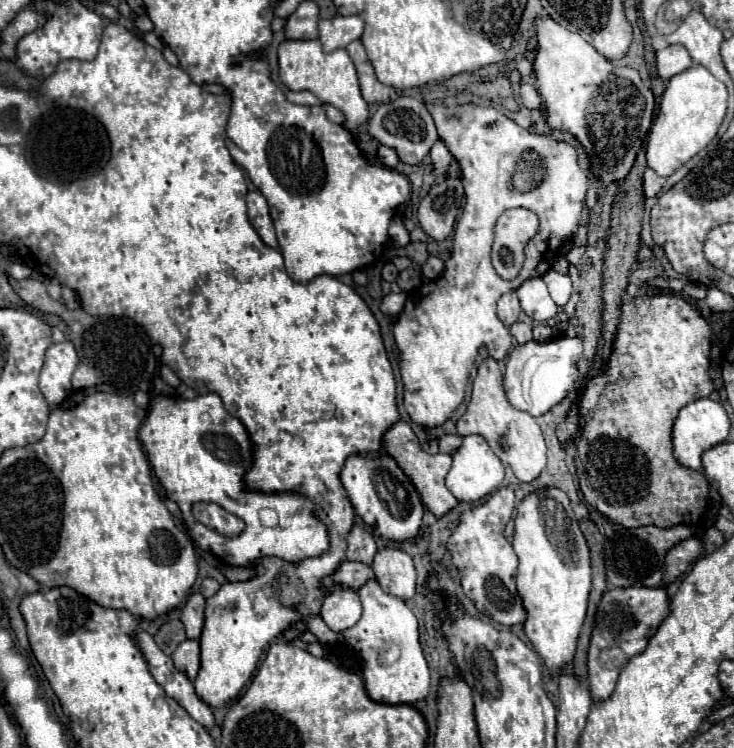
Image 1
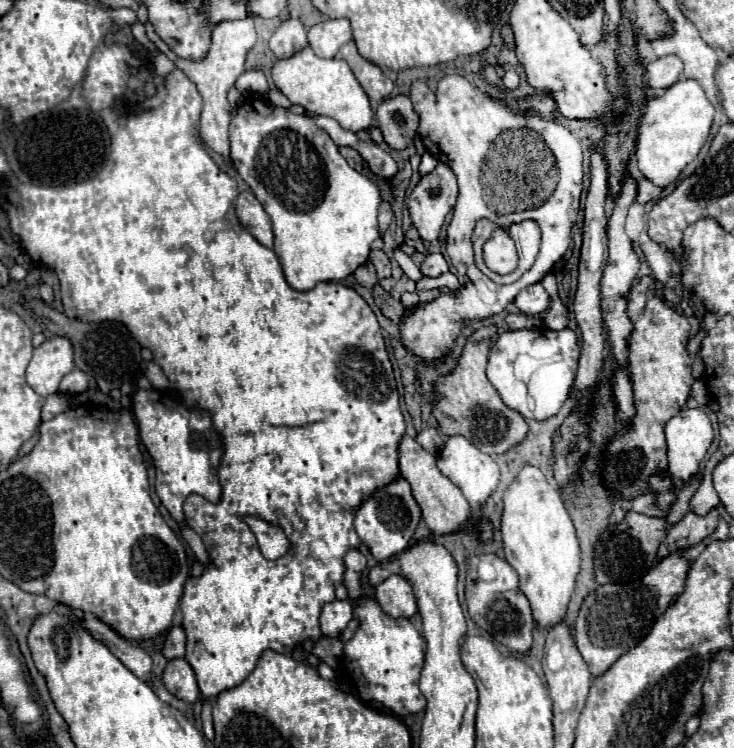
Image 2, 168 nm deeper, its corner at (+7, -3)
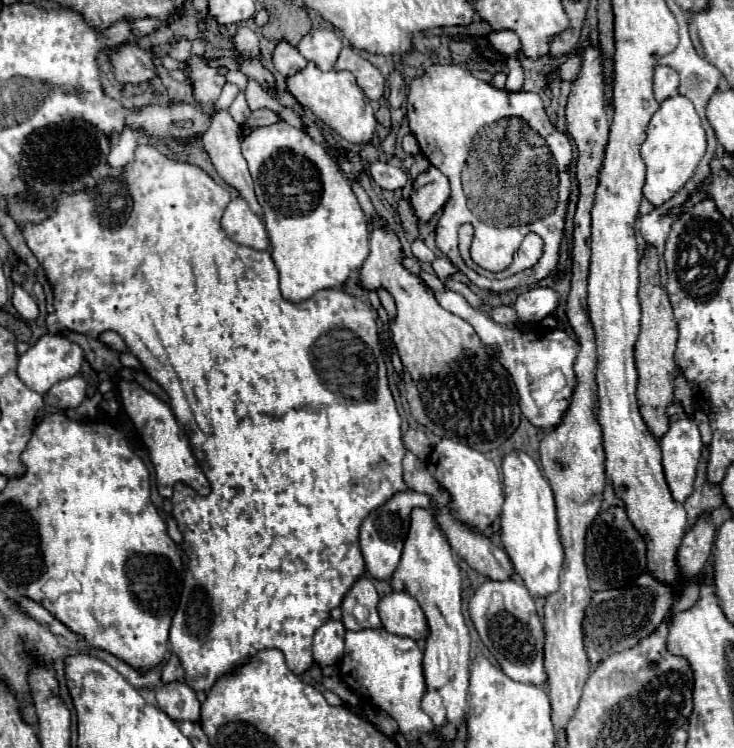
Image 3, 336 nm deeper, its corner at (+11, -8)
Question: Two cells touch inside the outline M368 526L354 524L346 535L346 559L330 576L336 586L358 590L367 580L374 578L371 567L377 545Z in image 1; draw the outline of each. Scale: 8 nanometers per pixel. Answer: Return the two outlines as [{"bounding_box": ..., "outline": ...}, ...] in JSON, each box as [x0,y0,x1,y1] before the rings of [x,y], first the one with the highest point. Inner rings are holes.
[{"bounding_box":[346,524,377,565],"outline":[[[354,524],[346,535],[346,559],[364,563],[364,565],[372,564],[377,545],[374,534],[368,531],[368,526]]]},{"bounding_box":[330,559,374,590],"outline":[[[344,559],[339,567],[330,576],[336,586],[348,587],[348,589],[358,590],[367,580],[374,578],[373,568],[364,563],[348,561]]]}]

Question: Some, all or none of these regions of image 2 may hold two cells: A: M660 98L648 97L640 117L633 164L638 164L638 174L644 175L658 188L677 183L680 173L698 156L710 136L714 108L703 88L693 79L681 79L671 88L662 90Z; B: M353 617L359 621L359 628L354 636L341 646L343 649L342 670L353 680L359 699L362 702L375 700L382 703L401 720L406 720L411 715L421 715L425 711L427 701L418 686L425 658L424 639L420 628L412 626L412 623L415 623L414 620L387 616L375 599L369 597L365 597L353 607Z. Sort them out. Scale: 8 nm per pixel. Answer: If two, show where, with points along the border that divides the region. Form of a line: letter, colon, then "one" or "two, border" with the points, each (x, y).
A: one
B: one

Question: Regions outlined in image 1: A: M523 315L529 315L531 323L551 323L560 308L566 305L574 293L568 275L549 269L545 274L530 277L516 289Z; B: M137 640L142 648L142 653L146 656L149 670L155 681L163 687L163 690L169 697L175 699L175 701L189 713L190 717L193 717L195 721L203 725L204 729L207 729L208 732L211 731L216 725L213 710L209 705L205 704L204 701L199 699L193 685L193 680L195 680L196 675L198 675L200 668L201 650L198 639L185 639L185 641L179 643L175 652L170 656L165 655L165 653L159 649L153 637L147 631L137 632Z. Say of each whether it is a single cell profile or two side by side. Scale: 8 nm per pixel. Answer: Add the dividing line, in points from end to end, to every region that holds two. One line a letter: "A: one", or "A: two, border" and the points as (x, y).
A: two, border (541, 276), (540, 278), (552, 300), (559, 308)
B: two, border (170, 655), (174, 665), (192, 680)

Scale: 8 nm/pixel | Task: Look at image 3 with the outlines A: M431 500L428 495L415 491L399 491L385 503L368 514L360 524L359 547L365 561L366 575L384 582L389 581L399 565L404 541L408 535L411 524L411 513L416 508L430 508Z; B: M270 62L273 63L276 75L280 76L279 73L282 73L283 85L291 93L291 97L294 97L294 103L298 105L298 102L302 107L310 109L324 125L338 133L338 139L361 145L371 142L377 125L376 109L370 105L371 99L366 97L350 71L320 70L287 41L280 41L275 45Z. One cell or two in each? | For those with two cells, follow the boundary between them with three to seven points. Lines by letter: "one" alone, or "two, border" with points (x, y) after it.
A: one
B: two, border (309, 62), (296, 70), (283, 79)

